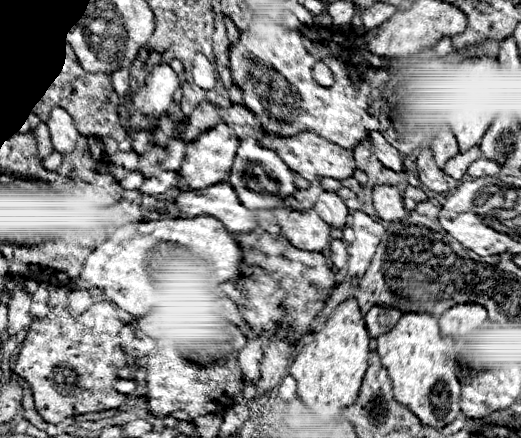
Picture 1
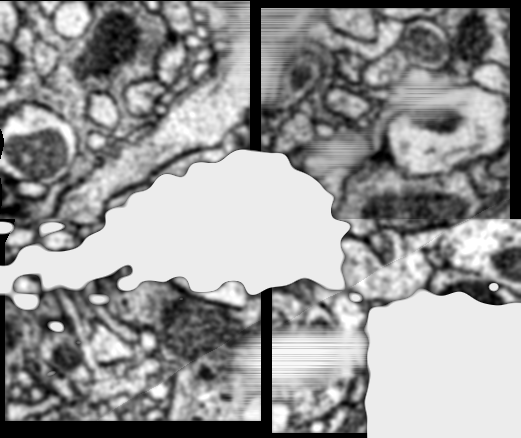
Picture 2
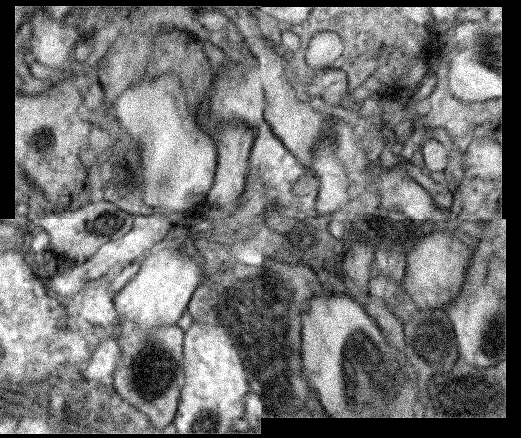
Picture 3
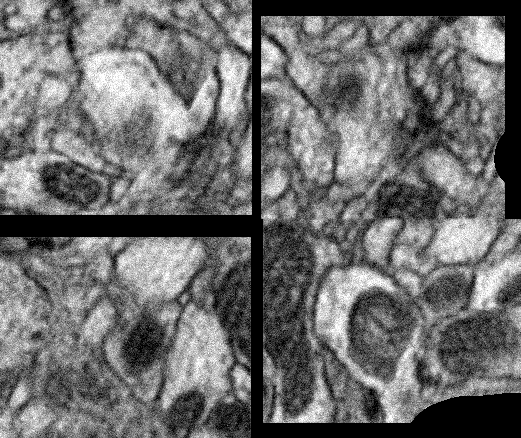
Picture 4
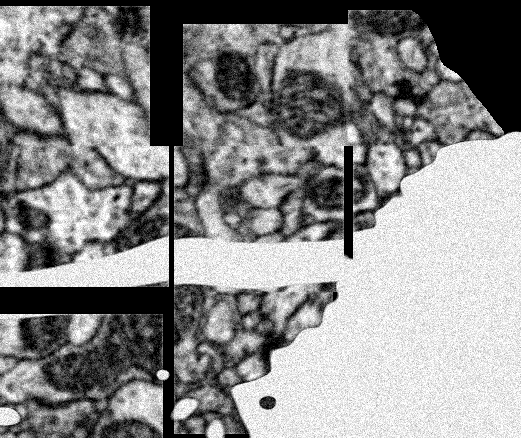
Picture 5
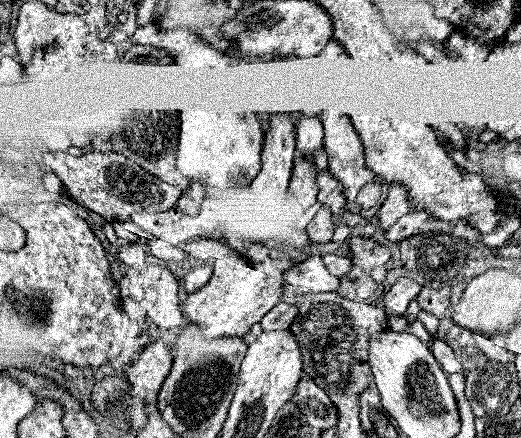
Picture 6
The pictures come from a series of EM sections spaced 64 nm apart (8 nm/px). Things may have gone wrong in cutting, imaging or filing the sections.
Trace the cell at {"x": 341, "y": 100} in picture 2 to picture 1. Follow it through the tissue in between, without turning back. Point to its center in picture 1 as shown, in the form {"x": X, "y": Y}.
{"x": 432, "y": 176}

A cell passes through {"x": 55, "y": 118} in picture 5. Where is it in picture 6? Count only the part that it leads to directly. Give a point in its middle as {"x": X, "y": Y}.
{"x": 148, "y": 374}

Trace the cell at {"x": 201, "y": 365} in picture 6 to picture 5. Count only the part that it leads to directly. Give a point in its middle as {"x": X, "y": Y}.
{"x": 49, "y": 148}

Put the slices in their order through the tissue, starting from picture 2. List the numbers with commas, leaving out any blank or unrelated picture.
2, 6, 3, 4, 1, 5

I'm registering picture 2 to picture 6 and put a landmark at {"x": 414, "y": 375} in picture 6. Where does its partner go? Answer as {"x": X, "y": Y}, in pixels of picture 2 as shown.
{"x": 441, "y": 125}

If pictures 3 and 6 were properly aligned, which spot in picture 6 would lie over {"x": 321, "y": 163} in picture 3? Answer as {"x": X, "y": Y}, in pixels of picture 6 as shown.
{"x": 391, "y": 169}

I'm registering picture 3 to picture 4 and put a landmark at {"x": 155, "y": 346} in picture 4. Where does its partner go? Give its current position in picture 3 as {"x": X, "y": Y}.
{"x": 165, "y": 374}

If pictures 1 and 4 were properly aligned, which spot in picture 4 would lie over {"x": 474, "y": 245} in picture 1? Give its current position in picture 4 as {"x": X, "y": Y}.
{"x": 319, "y": 322}

